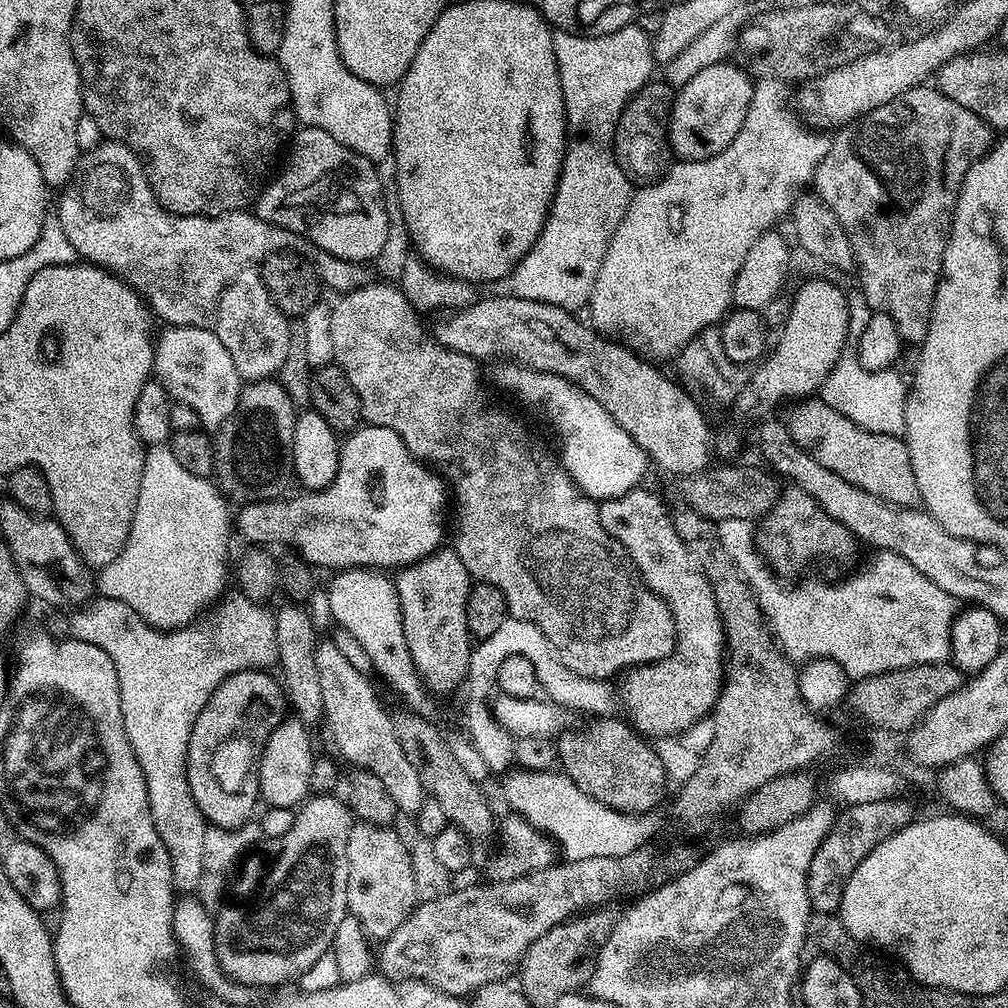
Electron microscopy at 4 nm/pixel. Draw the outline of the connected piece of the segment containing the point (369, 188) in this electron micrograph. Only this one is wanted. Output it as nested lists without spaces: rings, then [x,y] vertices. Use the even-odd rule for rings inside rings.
[[[307,126],[295,129],[287,152],[288,161],[285,162],[284,169],[280,173],[277,171],[256,197],[254,215],[268,224],[296,233],[297,237],[304,239],[305,236],[309,245],[334,254],[334,258],[367,265],[368,260],[382,255],[388,244],[388,204],[384,201],[384,184],[376,173],[377,165],[342,146],[342,142],[330,138],[326,130]]]

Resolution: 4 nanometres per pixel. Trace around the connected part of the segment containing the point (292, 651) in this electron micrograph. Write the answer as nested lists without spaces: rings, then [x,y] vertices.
[[[284,602],[280,609],[275,609],[276,618],[276,654],[278,668],[284,671],[282,686],[286,691],[287,701],[296,707],[295,715],[303,724],[315,726],[325,719],[322,686],[318,683],[318,662],[316,646],[318,629],[307,607],[299,603]]]

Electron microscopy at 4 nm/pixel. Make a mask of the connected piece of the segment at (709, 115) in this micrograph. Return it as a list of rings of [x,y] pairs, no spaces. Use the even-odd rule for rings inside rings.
[[[732,63],[715,64],[706,66],[706,70],[698,70],[697,76],[690,78],[690,82],[675,93],[668,123],[668,141],[673,157],[705,160],[714,154],[722,154],[722,150],[734,142],[734,134],[742,130],[746,110],[750,110],[754,80],[739,63]]]

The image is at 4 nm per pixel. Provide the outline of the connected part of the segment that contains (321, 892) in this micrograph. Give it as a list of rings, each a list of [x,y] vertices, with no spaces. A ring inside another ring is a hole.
[[[316,794],[305,800],[303,804],[299,805],[296,812],[294,826],[290,826],[290,830],[286,830],[286,834],[282,834],[273,840],[265,839],[259,845],[258,850],[249,851],[239,861],[238,867],[235,869],[235,872],[237,871],[236,877],[230,880],[226,888],[226,903],[214,916],[216,922],[216,953],[224,972],[232,980],[237,980],[240,984],[249,984],[257,990],[265,990],[264,988],[270,987],[271,984],[284,986],[287,985],[284,984],[287,980],[299,981],[304,972],[310,970],[314,966],[314,962],[318,962],[318,958],[322,958],[322,954],[329,952],[335,945],[338,926],[342,926],[342,918],[349,915],[348,903],[346,902],[346,878],[348,877],[346,842],[350,838],[350,830],[354,823],[352,809],[341,797],[340,800],[338,797],[339,795],[336,794]]]

